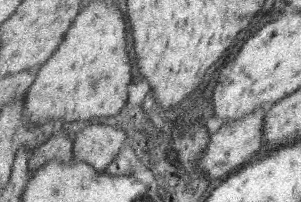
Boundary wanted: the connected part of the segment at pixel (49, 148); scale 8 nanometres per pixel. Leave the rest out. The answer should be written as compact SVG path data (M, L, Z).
M60 134L57 138L51 137L44 144L34 147L29 163L29 173L32 176L39 169L47 165L47 162L59 160L71 162L73 160L73 142L71 137Z

